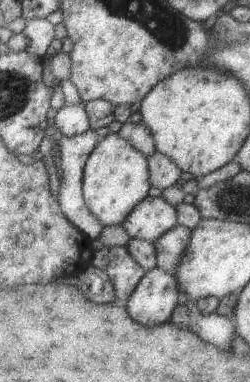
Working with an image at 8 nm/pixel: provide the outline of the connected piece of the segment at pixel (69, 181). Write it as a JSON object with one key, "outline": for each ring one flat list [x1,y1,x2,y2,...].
{"outline":[[90,129,88,132,77,136,63,135,59,141,62,179,59,183,57,200,59,206,61,206,61,210,63,210,63,214,92,240,100,239,104,226,95,218,93,212,89,210,89,206,87,206,87,202,84,198,83,188,86,165,93,154,93,150,95,150,98,145,99,138,97,138,95,129]]}

